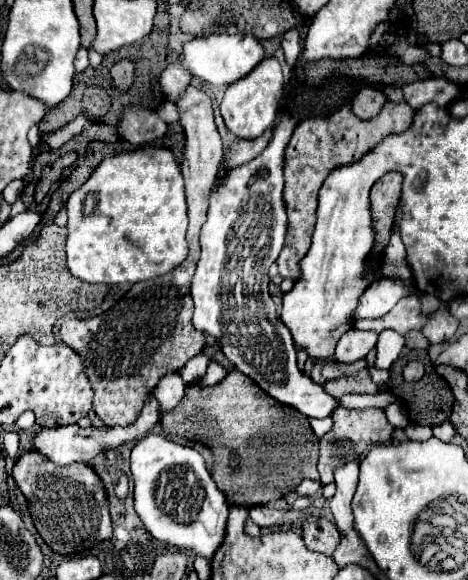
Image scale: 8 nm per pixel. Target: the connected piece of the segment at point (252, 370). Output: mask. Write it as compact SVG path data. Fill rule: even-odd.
M290 78L282 88L274 132L264 152L248 164L224 172L214 182L208 220L200 232L202 254L190 288L196 306L192 324L198 330L216 336L224 356L240 372L250 376L266 394L310 418L324 418L340 406L340 400L330 396L298 368L292 334L276 316L276 308L268 292L268 268L274 264L284 246L288 226L282 198L282 166L284 150L296 128L296 120L284 110L284 104L296 82L296 78Z

